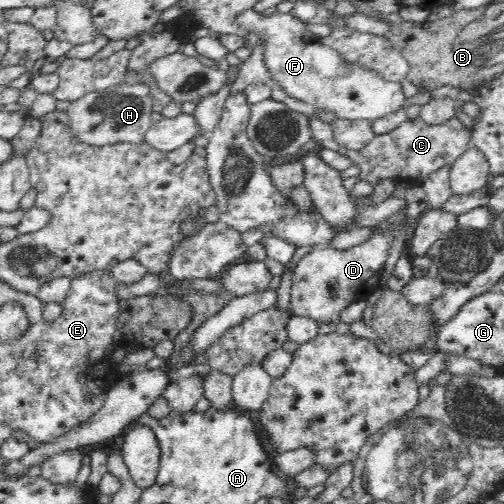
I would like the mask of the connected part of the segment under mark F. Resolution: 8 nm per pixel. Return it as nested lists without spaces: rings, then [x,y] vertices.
[[[254,9],[246,10],[242,14],[238,14],[238,25],[240,25],[245,33],[254,32],[259,40],[264,42],[264,52],[261,60],[263,60],[265,69],[271,76],[271,82],[274,82],[270,88],[275,91],[277,89],[283,90],[286,96],[300,100],[304,104],[314,106],[315,110],[324,110],[334,114],[336,118],[343,118],[346,120],[376,120],[382,115],[390,114],[398,110],[405,104],[406,97],[402,92],[402,85],[399,82],[390,82],[384,79],[384,75],[380,71],[376,71],[374,67],[366,67],[360,65],[358,61],[355,63],[348,63],[343,55],[335,50],[329,44],[325,44],[320,36],[316,36],[314,32],[308,30],[307,22],[296,18],[291,12],[275,12],[272,16],[263,16],[262,13],[256,12]]]

